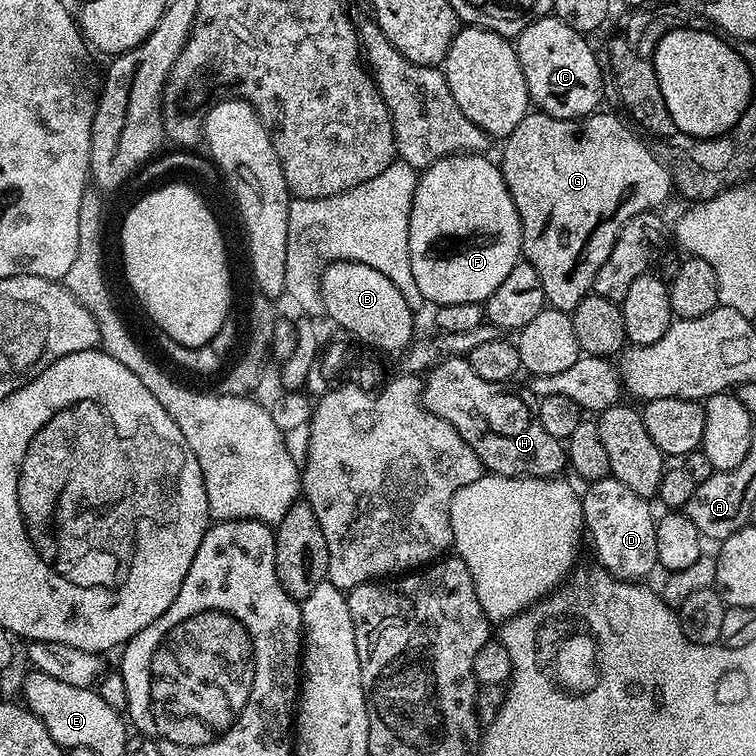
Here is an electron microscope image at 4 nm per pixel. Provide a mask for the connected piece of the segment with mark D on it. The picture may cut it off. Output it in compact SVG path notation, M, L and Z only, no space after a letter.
M608 475L606 478L602 478L601 480L594 480L591 481L585 487L582 492L583 500L582 510L584 511L584 528L586 529L586 536L587 539L592 539L592 548L596 551L596 556L598 559L599 567L604 568L611 576L617 576L619 580L631 580L633 582L640 582L643 581L645 578L644 576L648 576L651 574L652 571L657 571L658 568L658 538L656 537L656 522L658 519L657 513L652 513L652 508L647 499L643 496L639 496L638 494L634 494L634 490L630 490L630 486L622 486L622 482L618 482L612 475Z

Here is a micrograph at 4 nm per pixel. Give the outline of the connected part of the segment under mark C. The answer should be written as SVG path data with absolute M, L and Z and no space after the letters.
M554 14L530 22L514 40L522 74L526 74L529 101L539 111L554 118L579 120L601 107L604 80L594 54L590 52L585 33L566 26Z

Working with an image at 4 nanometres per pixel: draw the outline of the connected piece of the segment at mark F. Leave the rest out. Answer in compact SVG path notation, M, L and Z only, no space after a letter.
M484 154L447 156L441 160L436 160L431 166L419 173L410 216L410 270L414 270L414 282L418 282L418 290L422 290L424 299L429 305L439 306L454 302L484 304L490 298L490 294L494 294L494 290L498 290L498 286L502 286L506 274L510 274L510 270L514 270L514 266L521 263L520 215L510 198L510 190L506 186L504 176L500 173L499 163L495 159L487 160L488 158Z

